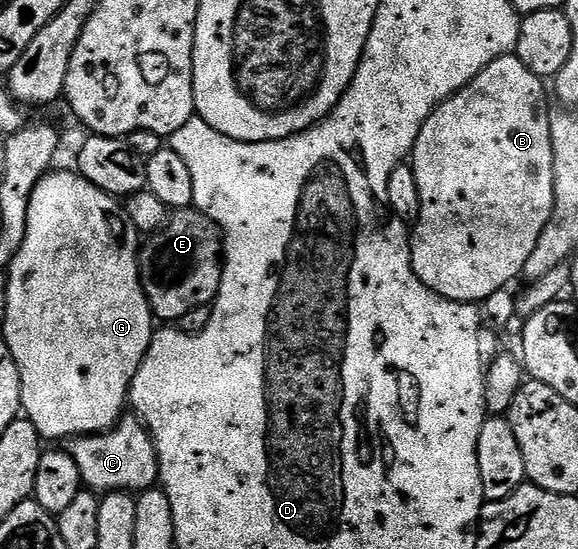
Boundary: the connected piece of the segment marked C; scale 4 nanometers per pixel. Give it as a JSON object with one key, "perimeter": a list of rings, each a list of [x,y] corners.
{"perimeter":[[[122,418],[108,432],[95,436],[74,436],[68,441],[67,451],[75,466],[79,466],[82,485],[88,491],[140,494],[158,483],[157,451],[149,437],[149,429],[136,418]]]}

